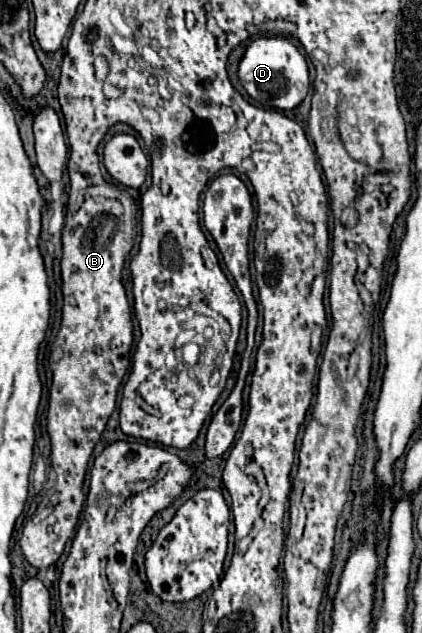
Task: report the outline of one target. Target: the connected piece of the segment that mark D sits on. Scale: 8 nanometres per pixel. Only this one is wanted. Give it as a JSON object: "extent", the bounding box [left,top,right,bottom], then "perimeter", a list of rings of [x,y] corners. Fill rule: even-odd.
{"extent":[238,37,308,111],"perimeter":[[[258,37],[254,39],[240,65],[238,77],[248,95],[258,101],[262,107],[272,107],[280,111],[294,109],[308,93],[308,63],[304,55],[284,37]]]}

